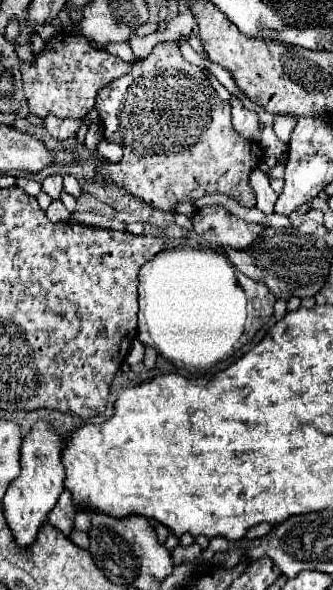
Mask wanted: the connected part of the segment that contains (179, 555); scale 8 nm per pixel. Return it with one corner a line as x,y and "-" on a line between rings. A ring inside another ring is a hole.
192,544
192,546
178,546
174,552
172,552
172,558
174,558
174,564
184,564
184,562
192,562
194,558
198,558
202,552
202,548
198,544

